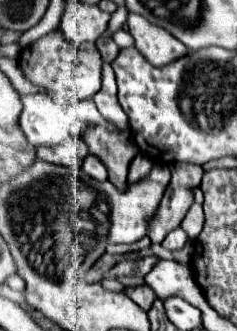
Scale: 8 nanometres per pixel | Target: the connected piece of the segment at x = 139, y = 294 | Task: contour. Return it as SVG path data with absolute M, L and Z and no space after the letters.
M140 285L140 287L126 287L124 293L126 293L128 297L132 297L134 303L140 305L144 311L148 311L150 305L152 305L152 301L156 299L156 293L154 293L150 287L146 287L146 285Z

